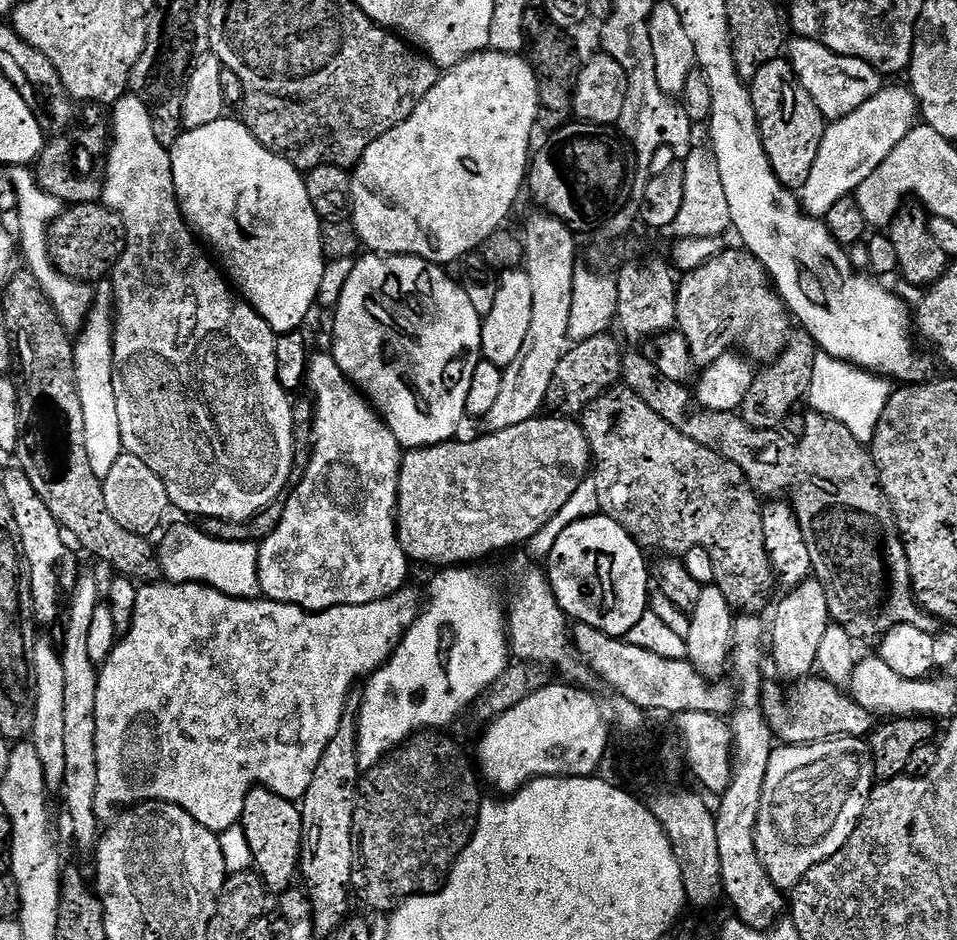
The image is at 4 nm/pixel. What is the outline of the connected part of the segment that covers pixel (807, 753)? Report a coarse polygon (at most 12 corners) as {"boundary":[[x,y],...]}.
{"boundary":[[869,741],[773,747],[756,849],[795,889],[872,797]]}

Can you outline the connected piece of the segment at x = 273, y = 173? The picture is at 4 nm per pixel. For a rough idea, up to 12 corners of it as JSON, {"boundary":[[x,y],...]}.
{"boundary":[[239,119],[170,149],[180,210],[275,333],[326,263],[301,169]]}

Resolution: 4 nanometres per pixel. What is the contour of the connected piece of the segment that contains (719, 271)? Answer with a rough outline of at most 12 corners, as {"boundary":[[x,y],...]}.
{"boundary":[[752,252],[685,273],[677,329],[695,367],[738,344],[772,363],[792,318]]}

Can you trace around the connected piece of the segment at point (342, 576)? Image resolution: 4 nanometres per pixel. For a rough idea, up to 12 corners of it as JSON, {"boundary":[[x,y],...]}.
{"boundary":[[313,355],[312,457],[259,545],[307,612],[405,587],[402,449]]}

